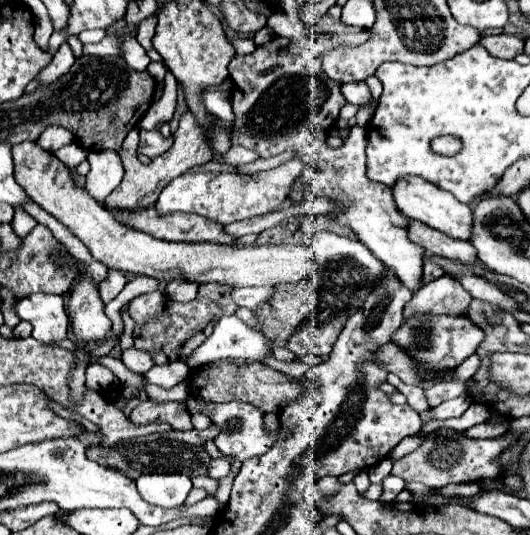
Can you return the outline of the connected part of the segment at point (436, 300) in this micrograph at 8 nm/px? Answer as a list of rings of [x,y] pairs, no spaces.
[[[443,274],[441,278],[425,284],[413,296],[413,300],[405,306],[405,316],[415,312],[459,316],[469,308],[469,300],[471,294],[461,286],[459,280],[451,274]]]

